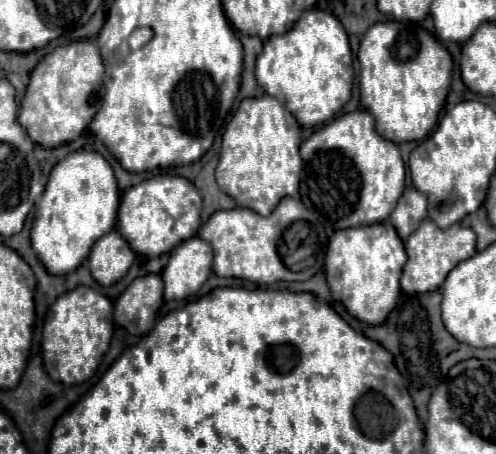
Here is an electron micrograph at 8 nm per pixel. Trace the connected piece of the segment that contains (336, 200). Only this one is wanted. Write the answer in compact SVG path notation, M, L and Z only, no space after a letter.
M366 110L342 114L318 128L302 142L300 154L304 160L300 198L332 228L382 222L402 196L406 168L400 150L374 130L374 118Z

